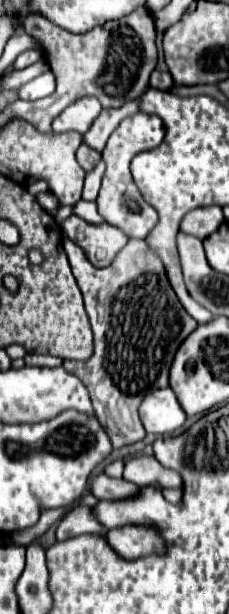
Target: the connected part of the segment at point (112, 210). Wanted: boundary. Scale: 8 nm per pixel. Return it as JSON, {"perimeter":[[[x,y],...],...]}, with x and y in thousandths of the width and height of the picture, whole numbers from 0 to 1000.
{"perimeter":[[[590,184],[590,187],[563,187],[555,194],[528,197],[528,204],[485,217],[485,223],[450,243],[450,262],[459,262],[467,275],[450,285],[432,321],[415,327],[424,327],[432,347],[450,350],[450,357],[467,363],[537,373],[563,386],[633,389],[659,379],[659,373],[677,370],[677,363],[694,360],[686,344],[607,318],[607,308],[581,298],[581,288],[563,282],[563,262],[598,249],[686,239],[712,230],[712,220],[721,220],[721,204],[686,187]]]}

